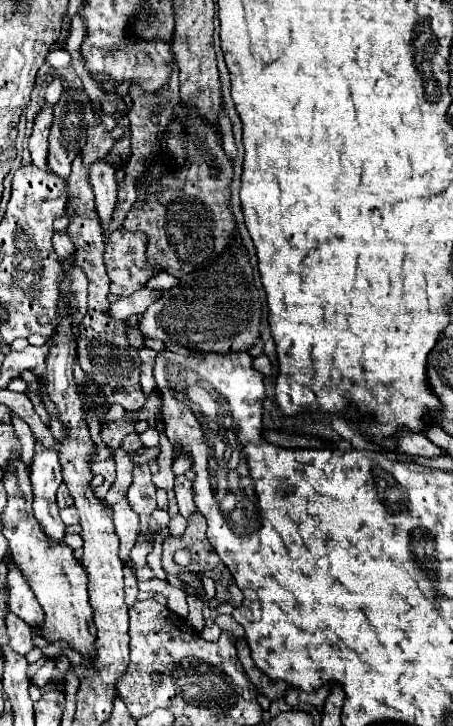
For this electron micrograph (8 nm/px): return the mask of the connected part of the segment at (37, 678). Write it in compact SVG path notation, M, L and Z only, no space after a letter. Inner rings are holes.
M52 657L52 659L48 659L48 661L42 665L40 671L35 673L32 679L30 679L30 683L38 687L48 685L48 683L52 681L52 677L54 677L54 667L56 667L56 659Z

